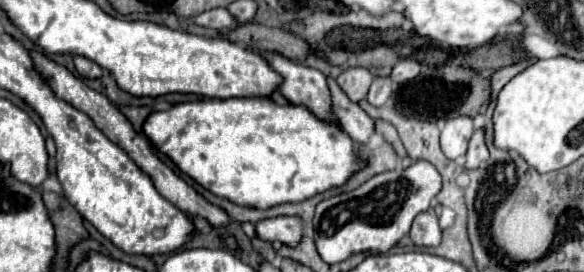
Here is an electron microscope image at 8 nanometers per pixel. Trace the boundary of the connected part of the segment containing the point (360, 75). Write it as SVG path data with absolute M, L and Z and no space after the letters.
M348 68L348 70L344 70L344 72L336 78L338 86L346 92L346 96L348 96L352 102L360 102L360 100L366 96L366 92L368 92L372 80L374 80L374 78L370 76L370 72L368 72L366 68Z

